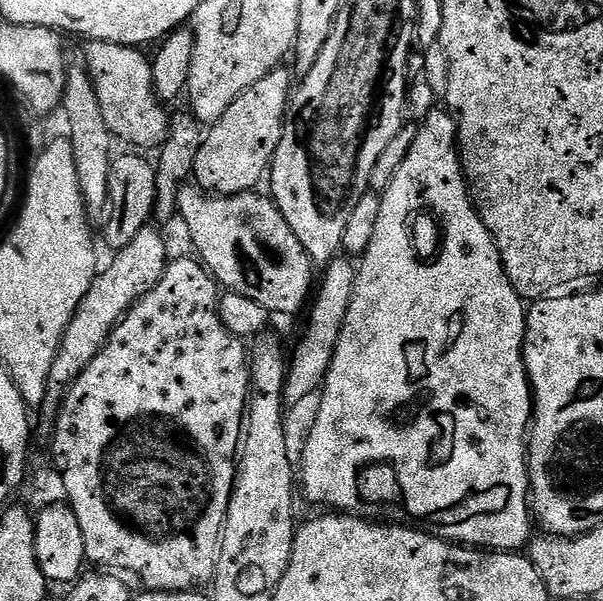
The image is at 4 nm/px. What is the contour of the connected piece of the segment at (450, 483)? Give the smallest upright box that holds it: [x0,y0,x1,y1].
[298,108,534,551]

